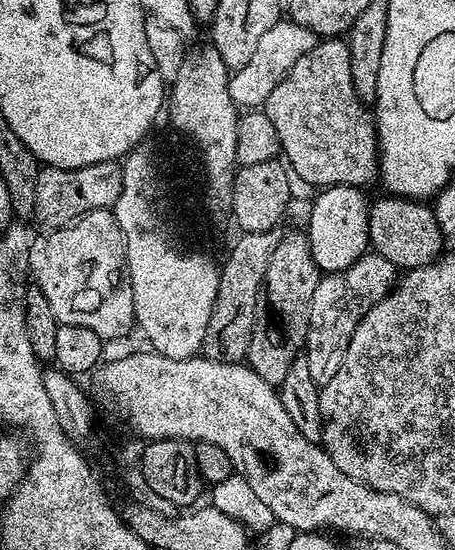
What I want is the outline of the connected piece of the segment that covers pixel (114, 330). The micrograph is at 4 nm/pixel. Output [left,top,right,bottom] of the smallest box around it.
[28,210,136,341]

